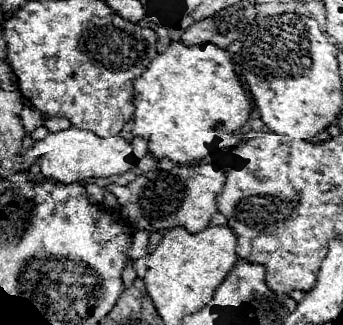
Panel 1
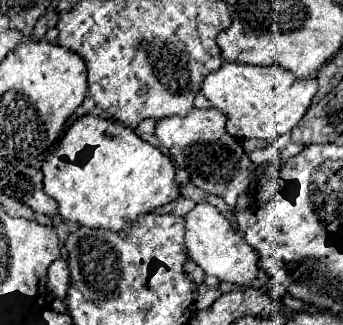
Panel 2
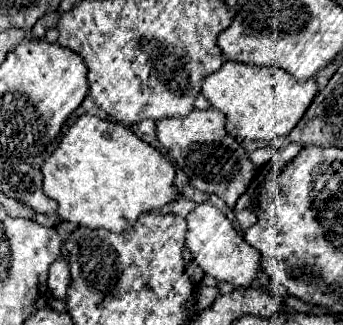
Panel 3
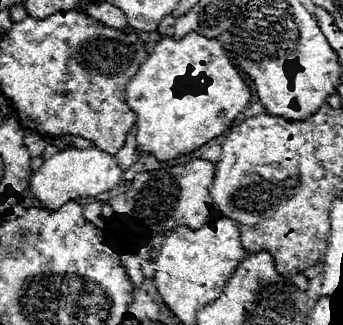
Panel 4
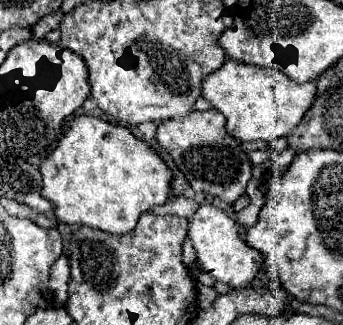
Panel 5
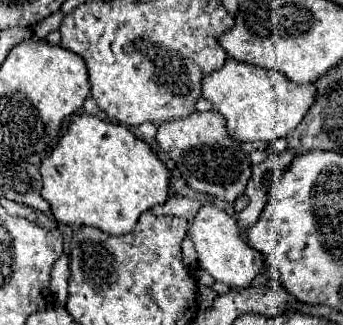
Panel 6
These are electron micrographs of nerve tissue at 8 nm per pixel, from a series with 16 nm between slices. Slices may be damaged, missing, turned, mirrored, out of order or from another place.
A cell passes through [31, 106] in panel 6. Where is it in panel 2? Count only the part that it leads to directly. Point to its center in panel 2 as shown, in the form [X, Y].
[21, 107]

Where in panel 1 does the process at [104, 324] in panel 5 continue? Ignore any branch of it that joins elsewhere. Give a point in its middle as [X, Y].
[76, 58]

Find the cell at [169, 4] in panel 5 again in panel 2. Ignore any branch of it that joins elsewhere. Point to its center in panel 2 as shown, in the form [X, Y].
[144, 57]

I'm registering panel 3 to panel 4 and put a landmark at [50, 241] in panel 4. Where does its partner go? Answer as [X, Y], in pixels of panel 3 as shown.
[290, 245]

